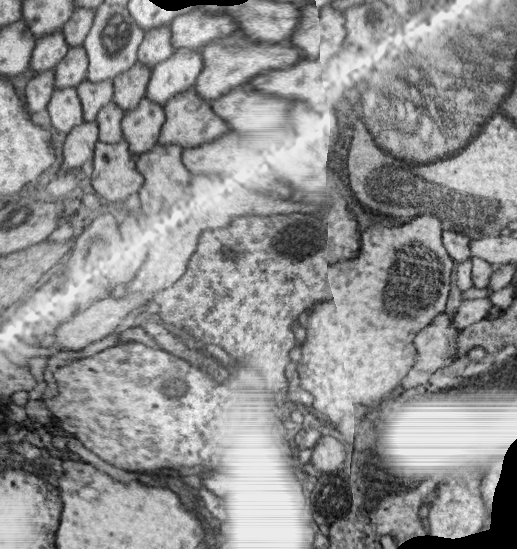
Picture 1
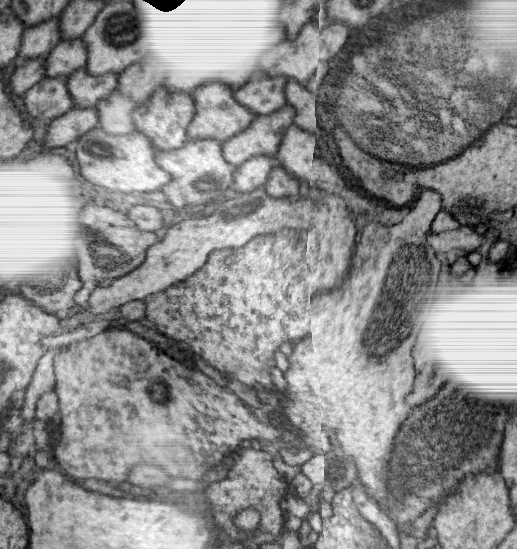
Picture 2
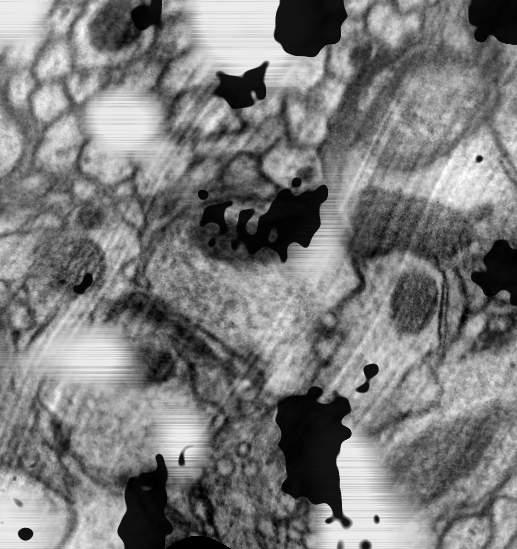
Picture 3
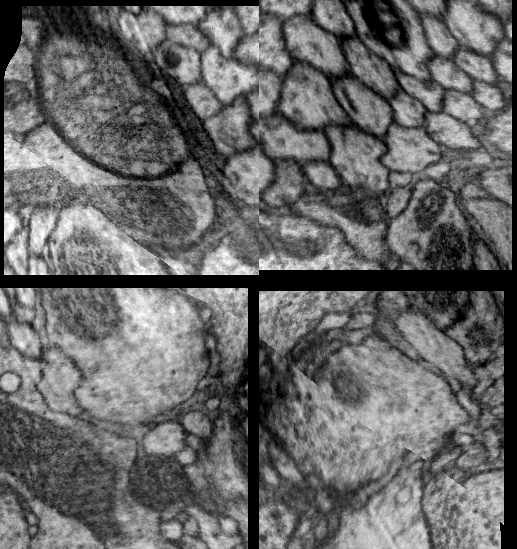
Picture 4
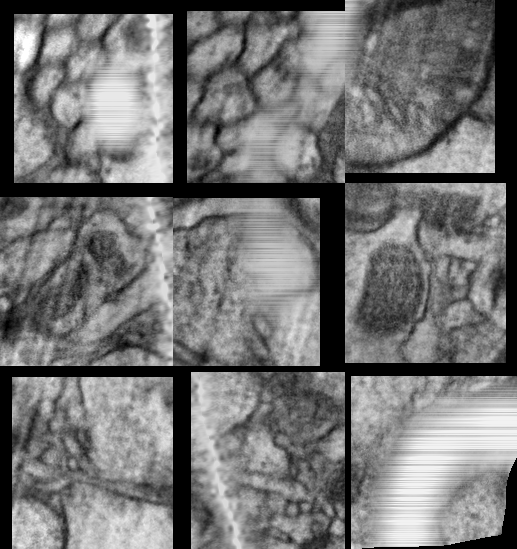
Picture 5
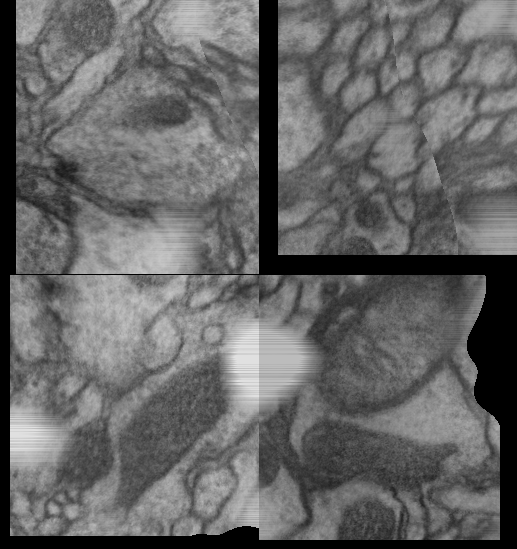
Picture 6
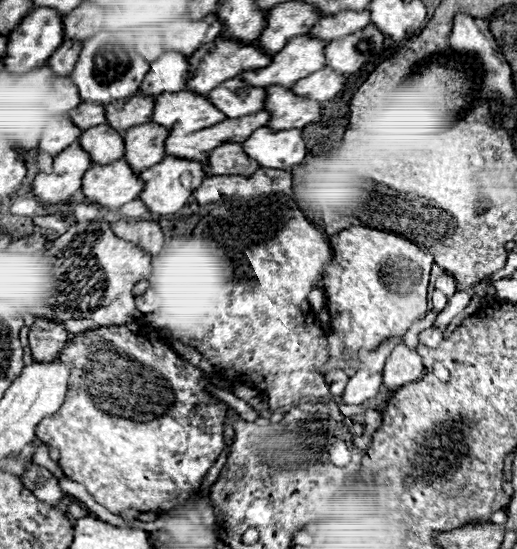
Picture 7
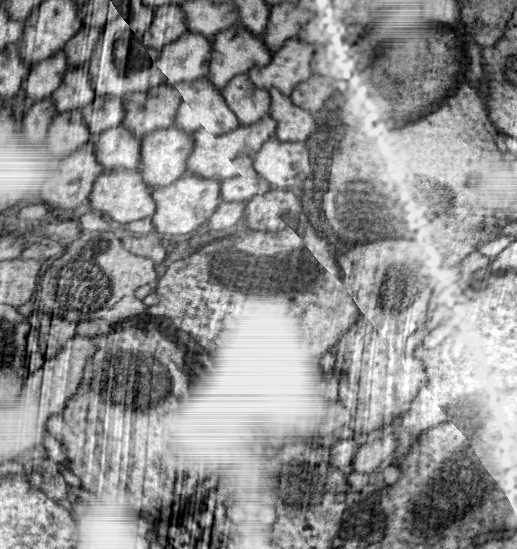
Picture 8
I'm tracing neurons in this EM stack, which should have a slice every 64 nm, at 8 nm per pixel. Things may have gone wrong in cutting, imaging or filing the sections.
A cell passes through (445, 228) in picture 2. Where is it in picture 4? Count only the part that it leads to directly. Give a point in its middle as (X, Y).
(42, 224)

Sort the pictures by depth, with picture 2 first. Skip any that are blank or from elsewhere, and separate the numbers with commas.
2, 5, 1, 4, 6, 3, 8, 7

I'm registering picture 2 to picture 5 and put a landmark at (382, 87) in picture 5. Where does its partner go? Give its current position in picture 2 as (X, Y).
(415, 89)

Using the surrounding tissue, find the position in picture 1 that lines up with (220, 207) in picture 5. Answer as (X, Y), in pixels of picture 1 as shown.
(254, 206)

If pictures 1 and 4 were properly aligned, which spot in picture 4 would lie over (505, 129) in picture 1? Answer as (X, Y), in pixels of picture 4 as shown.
(36, 135)

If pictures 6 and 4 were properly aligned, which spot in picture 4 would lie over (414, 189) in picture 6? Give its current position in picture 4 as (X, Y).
(391, 187)

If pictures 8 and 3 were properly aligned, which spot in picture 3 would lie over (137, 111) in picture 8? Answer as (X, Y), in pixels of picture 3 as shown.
(115, 85)

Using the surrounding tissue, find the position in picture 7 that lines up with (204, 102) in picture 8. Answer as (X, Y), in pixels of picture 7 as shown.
(189, 103)

